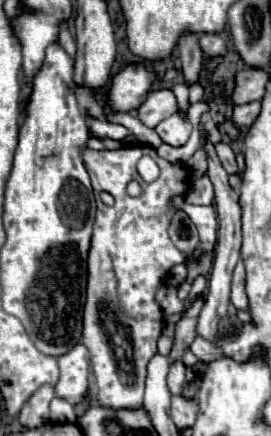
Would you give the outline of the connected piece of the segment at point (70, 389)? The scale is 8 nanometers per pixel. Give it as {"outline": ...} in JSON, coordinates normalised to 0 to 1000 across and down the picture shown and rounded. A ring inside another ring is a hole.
{"outline":[[[277,791],[247,814],[218,819],[225,869],[203,883],[203,911],[284,929],[328,901],[328,805],[314,791]]]}

